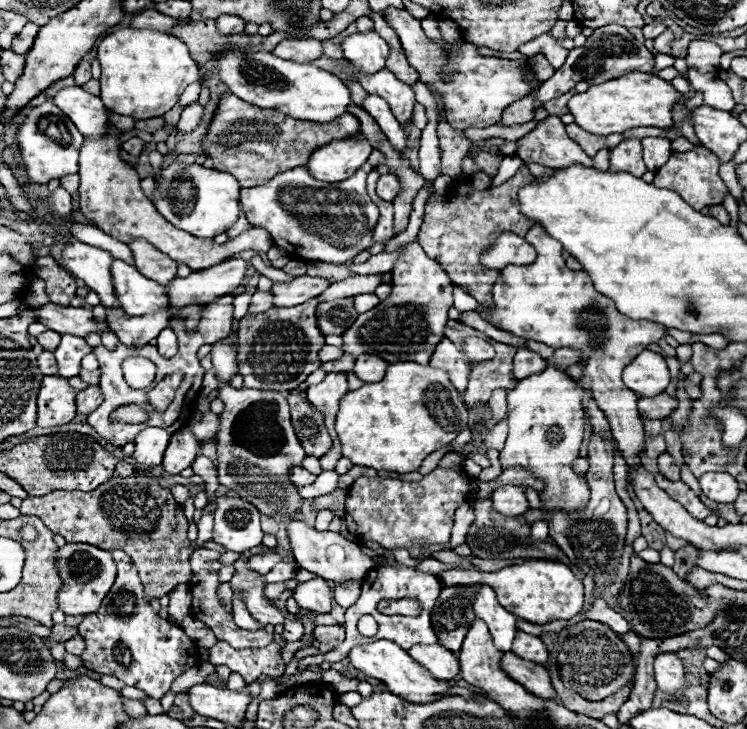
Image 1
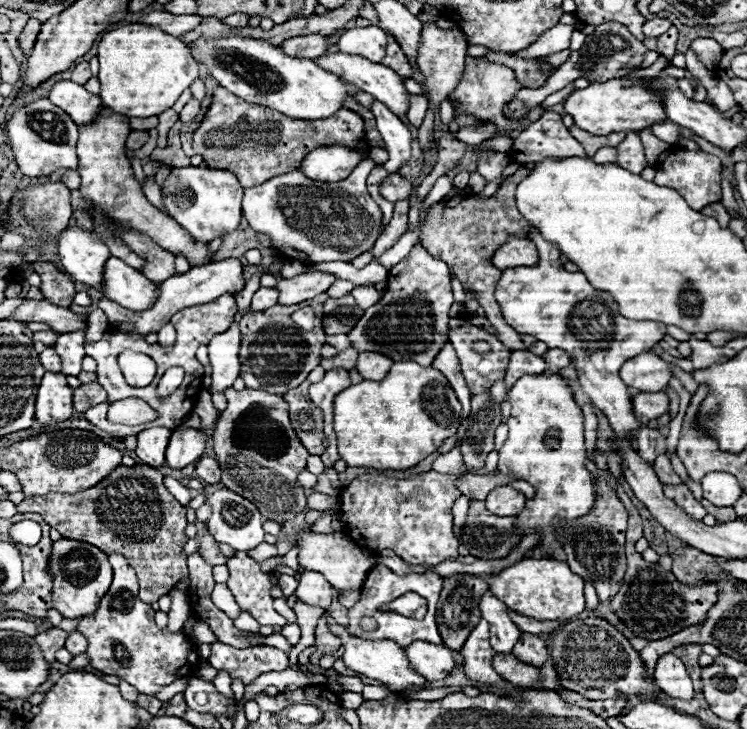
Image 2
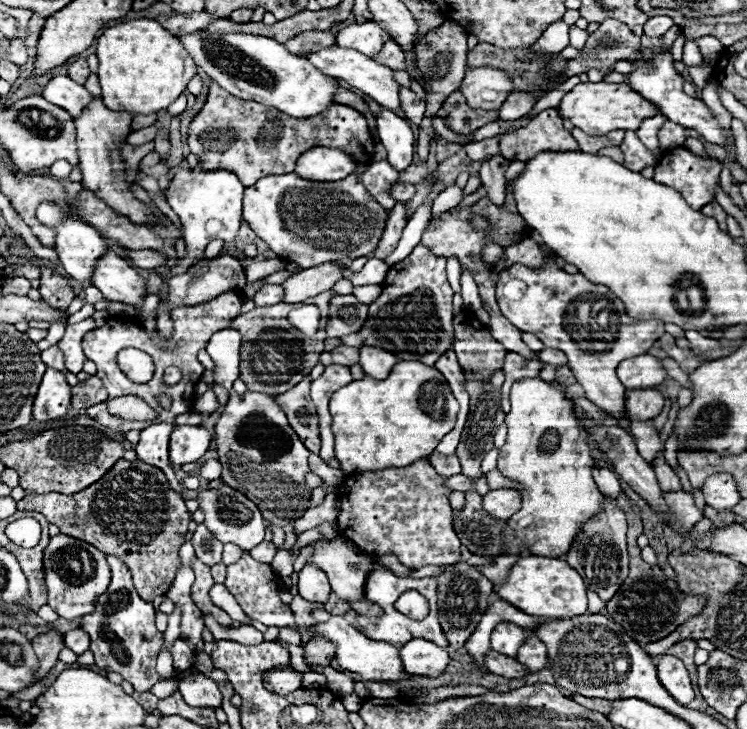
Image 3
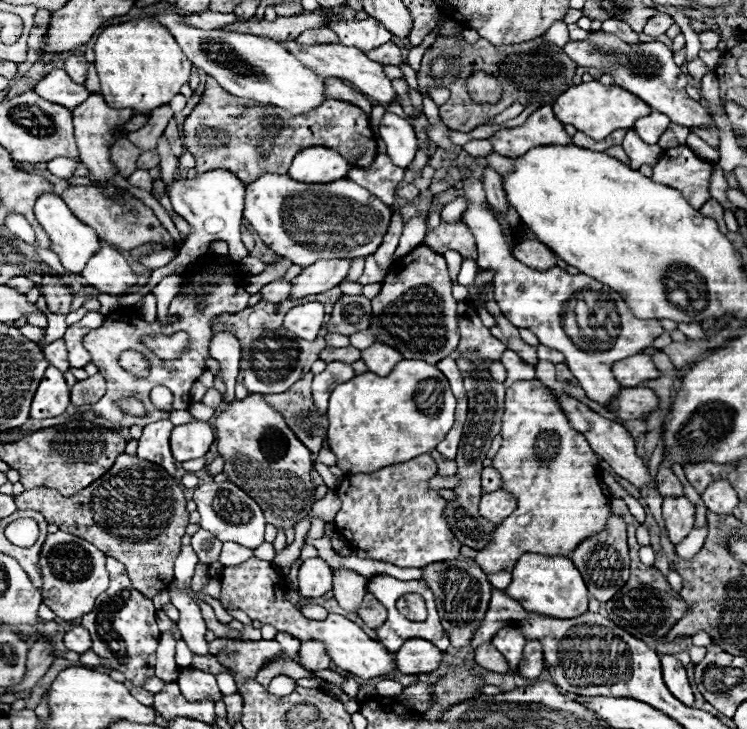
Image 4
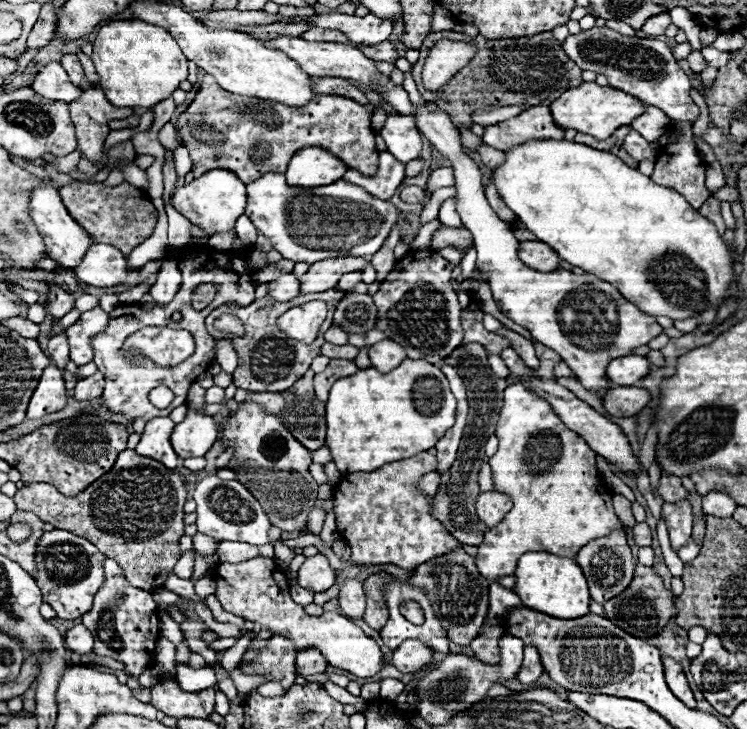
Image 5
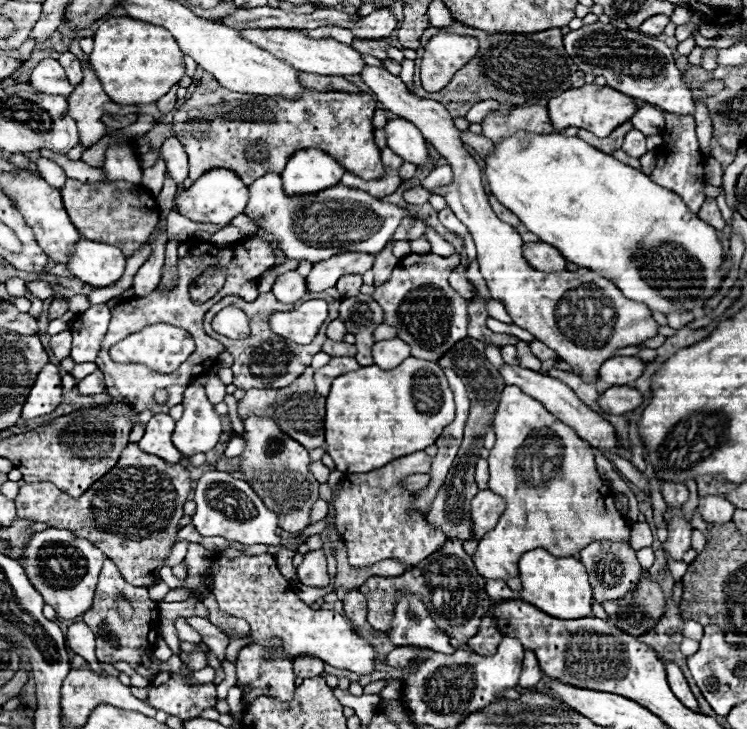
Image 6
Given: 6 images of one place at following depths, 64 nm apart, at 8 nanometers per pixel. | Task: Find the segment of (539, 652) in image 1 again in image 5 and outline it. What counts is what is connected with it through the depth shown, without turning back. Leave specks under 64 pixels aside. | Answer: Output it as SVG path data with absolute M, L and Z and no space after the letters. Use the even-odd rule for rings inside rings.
M526 646L524 648L524 664L522 664L520 672L518 672L518 680L522 684L530 686L530 684L534 684L542 676L542 672L544 672L544 668L540 664L538 650L534 646Z

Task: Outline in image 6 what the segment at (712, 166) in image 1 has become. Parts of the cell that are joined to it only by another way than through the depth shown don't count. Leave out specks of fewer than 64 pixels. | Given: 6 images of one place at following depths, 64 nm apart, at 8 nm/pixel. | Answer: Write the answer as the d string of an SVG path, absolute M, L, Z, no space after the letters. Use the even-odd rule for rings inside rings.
M664 112L664 130L662 130L662 144L656 148L656 168L650 174L650 178L676 192L690 212L698 212L704 202L704 156L698 148L698 136L696 136L696 124L694 116L678 116L672 112Z

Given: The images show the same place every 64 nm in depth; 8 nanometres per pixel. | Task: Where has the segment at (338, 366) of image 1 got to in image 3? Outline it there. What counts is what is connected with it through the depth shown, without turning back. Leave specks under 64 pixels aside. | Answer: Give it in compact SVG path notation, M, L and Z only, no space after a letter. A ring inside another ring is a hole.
M340 346L340 348L334 348L332 352L322 352L320 354L320 362L322 364L346 364L346 366L352 366L352 364L358 364L358 348L352 348L352 346Z

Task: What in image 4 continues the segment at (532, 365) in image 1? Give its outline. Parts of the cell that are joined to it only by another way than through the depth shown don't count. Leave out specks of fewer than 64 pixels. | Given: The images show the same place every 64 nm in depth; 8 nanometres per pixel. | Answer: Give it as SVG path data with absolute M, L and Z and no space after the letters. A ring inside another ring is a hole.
M506 350L500 360L502 360L502 364L504 364L506 370L508 370L508 378L506 378L506 382L504 382L506 388L512 386L512 384L518 382L518 380L532 380L532 378L536 378L536 376L534 376L534 366L532 366L532 364L526 364L516 352Z

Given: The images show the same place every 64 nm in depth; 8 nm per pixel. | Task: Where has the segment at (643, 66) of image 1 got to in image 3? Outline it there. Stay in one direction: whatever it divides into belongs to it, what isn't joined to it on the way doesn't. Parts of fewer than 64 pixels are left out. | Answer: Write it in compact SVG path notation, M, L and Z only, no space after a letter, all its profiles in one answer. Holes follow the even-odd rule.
M604 20L600 28L590 34L586 42L586 56L582 60L568 60L564 80L582 72L588 72L592 66L610 74L610 66L618 60L634 60L636 52L642 48L640 38L620 20ZM514 94L514 96L510 96L506 100L506 106L502 106L500 120L516 120L516 118L522 118L534 104L536 104L536 98L532 98L528 94L526 96Z

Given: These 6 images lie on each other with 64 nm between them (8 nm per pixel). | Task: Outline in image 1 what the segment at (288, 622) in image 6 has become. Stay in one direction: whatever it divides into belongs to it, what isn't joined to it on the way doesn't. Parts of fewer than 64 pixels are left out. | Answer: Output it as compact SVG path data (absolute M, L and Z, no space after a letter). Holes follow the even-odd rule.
M240 554L240 558L234 562L234 576L230 580L234 594L242 596L242 602L246 604L248 612L262 624L284 624L284 616L272 606L272 602L264 594L266 580L262 574L248 568L248 558ZM376 640L376 642L370 642L370 644L360 644L360 646L354 646L348 654L348 660L350 664L364 672L368 678L376 678L380 680L382 684L388 686L388 690L396 696L404 696L404 700L408 702L422 702L422 704L428 704L428 702L434 702L438 700L436 694L444 694L450 686L442 680L434 680L432 676L428 676L428 672L418 664L414 662L406 650L402 650L398 644L390 642L390 640Z

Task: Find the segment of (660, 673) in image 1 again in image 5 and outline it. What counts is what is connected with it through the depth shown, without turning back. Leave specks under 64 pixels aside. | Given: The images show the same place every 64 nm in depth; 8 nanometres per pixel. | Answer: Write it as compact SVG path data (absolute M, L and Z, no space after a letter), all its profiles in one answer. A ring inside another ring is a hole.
M664 658L664 674L666 674L666 682L670 690L674 692L674 696L678 696L678 700L682 700L688 708L696 708L696 700L682 672L682 666L670 658Z

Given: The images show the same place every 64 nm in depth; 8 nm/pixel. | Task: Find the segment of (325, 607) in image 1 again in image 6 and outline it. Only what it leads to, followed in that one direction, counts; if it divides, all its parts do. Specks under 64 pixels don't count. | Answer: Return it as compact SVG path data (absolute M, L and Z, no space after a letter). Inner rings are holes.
M322 548L304 554L302 564L298 566L298 578L302 584L314 588L324 588L330 584L330 576L326 572L326 554Z

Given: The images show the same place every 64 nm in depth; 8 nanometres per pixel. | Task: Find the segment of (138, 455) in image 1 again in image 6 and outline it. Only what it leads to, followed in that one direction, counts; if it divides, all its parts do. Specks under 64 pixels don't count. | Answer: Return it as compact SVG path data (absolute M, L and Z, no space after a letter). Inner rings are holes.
M154 414L150 422L146 424L146 434L138 442L144 452L162 456L170 462L180 462L182 454L172 444L172 432L174 432L176 420L168 414Z

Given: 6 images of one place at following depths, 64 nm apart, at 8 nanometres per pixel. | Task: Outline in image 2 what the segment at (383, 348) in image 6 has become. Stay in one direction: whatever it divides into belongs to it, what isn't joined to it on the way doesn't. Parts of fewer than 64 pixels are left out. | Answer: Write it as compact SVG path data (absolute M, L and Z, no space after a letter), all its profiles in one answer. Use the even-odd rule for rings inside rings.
M360 352L356 368L358 368L358 372L366 380L382 380L392 364L394 364L394 360L384 356L384 354L378 354L378 352Z

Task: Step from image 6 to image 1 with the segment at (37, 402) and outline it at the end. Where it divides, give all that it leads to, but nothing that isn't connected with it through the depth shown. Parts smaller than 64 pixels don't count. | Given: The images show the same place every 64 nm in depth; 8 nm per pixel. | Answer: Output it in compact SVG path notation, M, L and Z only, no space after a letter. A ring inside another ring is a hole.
M44 376L38 392L38 426L68 424L76 416L74 388L62 376Z

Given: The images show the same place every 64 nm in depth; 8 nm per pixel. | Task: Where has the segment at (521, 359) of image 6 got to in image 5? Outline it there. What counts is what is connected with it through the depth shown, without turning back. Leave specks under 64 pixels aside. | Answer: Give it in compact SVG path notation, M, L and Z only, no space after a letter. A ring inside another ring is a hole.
M500 328L500 330L496 330L496 334L506 336L508 340L512 340L512 348L518 352L518 356L524 360L524 364L526 364L528 368L532 368L532 370L538 370L540 360L536 358L534 346L532 346L530 340L526 340L524 336L520 336L520 334L516 334L516 332L508 330L508 328Z

